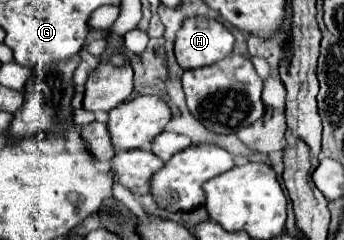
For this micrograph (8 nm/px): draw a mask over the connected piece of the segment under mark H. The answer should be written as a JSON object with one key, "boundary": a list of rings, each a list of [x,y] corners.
{"boundary":[[[194,16],[188,18],[176,34],[174,54],[182,68],[210,66],[232,52],[234,36],[218,20]]]}

